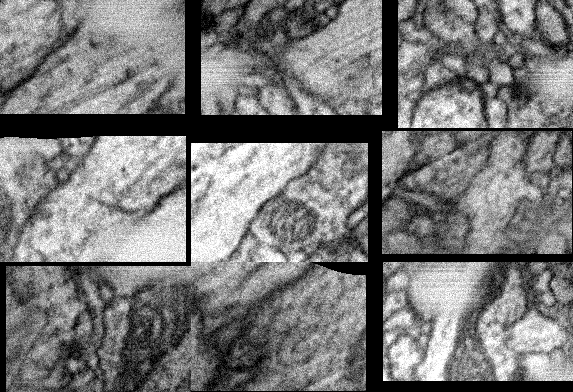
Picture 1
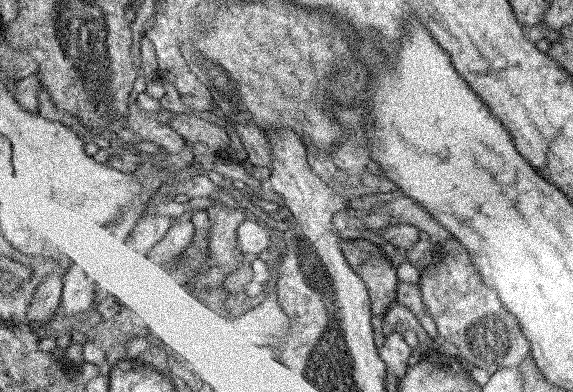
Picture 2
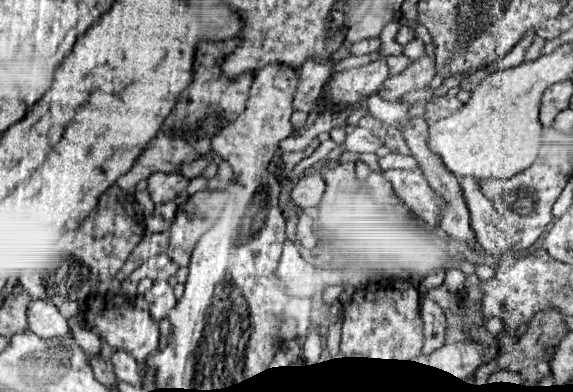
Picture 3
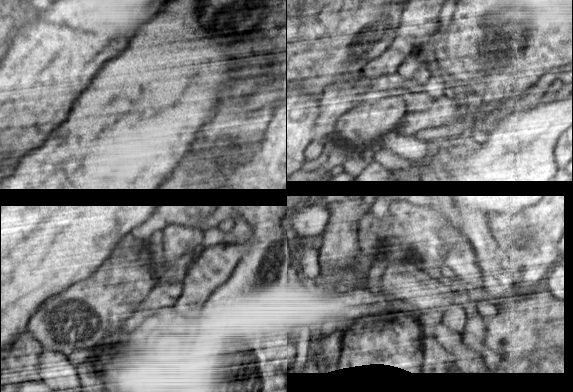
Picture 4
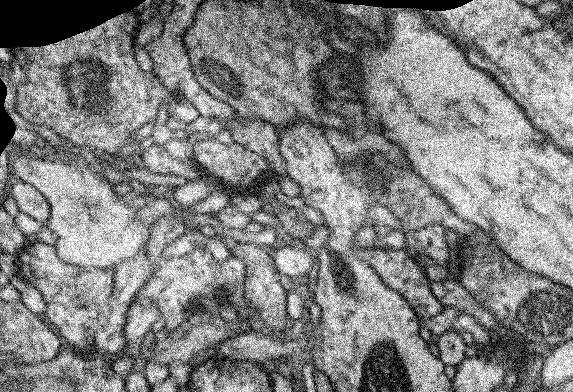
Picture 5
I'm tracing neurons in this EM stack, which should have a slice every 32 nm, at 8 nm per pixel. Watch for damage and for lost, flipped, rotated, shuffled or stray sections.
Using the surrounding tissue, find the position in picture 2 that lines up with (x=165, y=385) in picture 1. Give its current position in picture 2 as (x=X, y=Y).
(x=67, y=104)

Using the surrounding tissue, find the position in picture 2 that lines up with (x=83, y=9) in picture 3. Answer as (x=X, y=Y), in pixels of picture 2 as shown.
(x=481, y=75)

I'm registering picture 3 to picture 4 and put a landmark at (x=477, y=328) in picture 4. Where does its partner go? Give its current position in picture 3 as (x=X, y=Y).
(x=477, y=292)

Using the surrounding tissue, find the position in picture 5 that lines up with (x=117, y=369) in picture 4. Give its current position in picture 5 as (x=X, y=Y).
(x=503, y=364)

